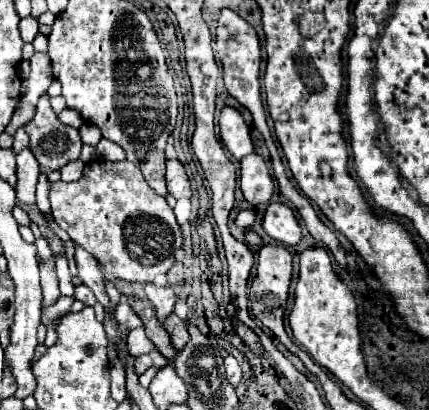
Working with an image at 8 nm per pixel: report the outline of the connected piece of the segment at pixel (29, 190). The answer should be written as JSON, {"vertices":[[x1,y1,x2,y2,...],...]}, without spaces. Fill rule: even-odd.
{"vertices":[[30,150,20,152,16,156,16,162,18,162,18,168,16,168,16,176,18,176,18,182,16,182,16,198,20,200,20,204,34,206,36,204,34,190,36,190,36,180,38,180,40,166,38,166,38,162,32,156]]}

